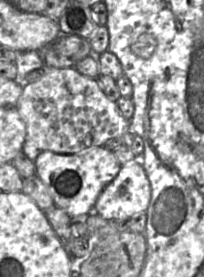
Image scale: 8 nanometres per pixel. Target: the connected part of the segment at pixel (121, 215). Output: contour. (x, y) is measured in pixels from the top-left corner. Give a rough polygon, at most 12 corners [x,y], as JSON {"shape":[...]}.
{"shape":[[142,159],[125,165],[94,211],[127,221],[147,211],[151,184]]}

